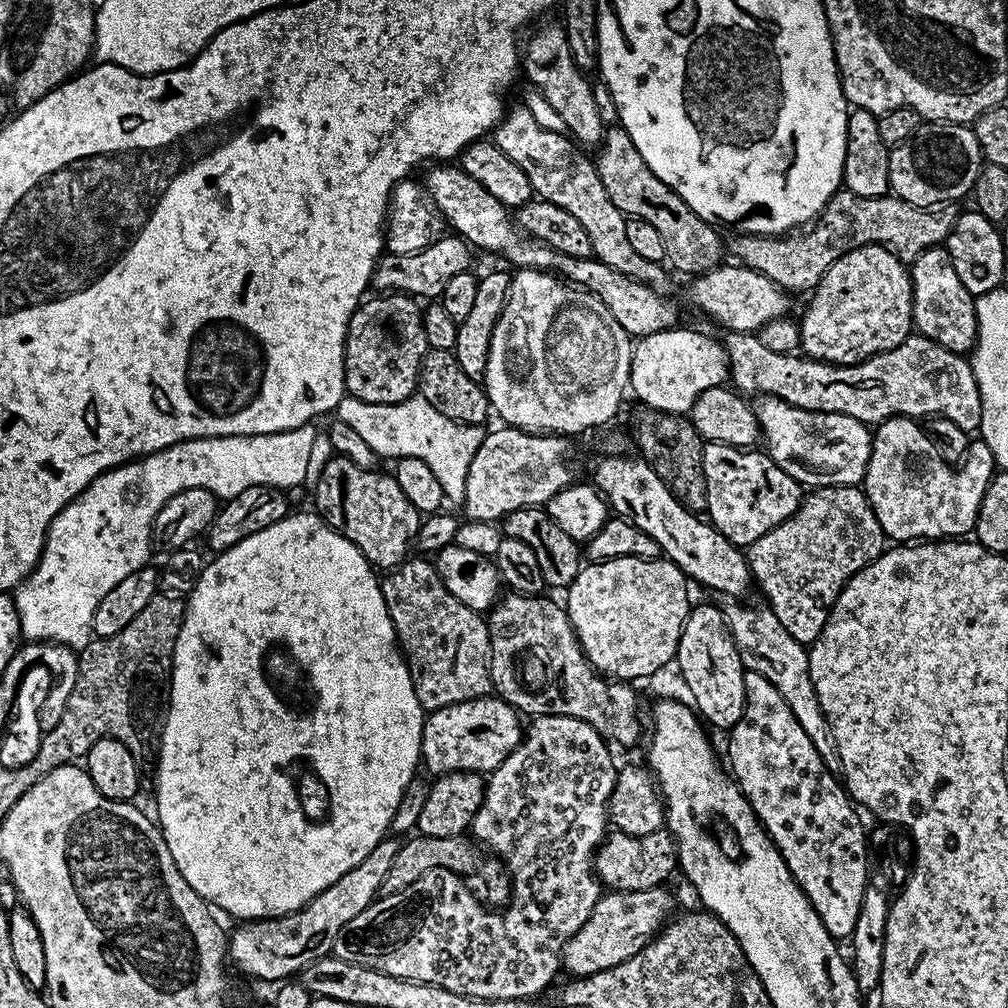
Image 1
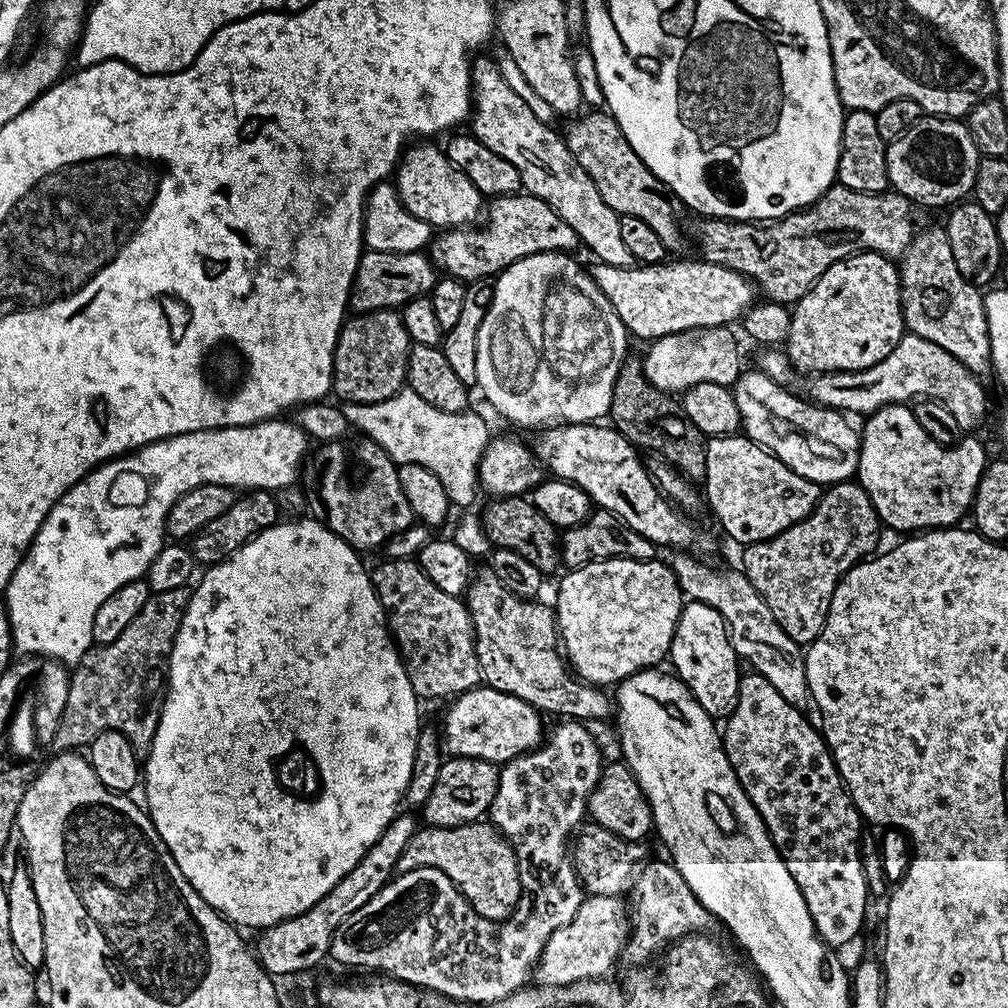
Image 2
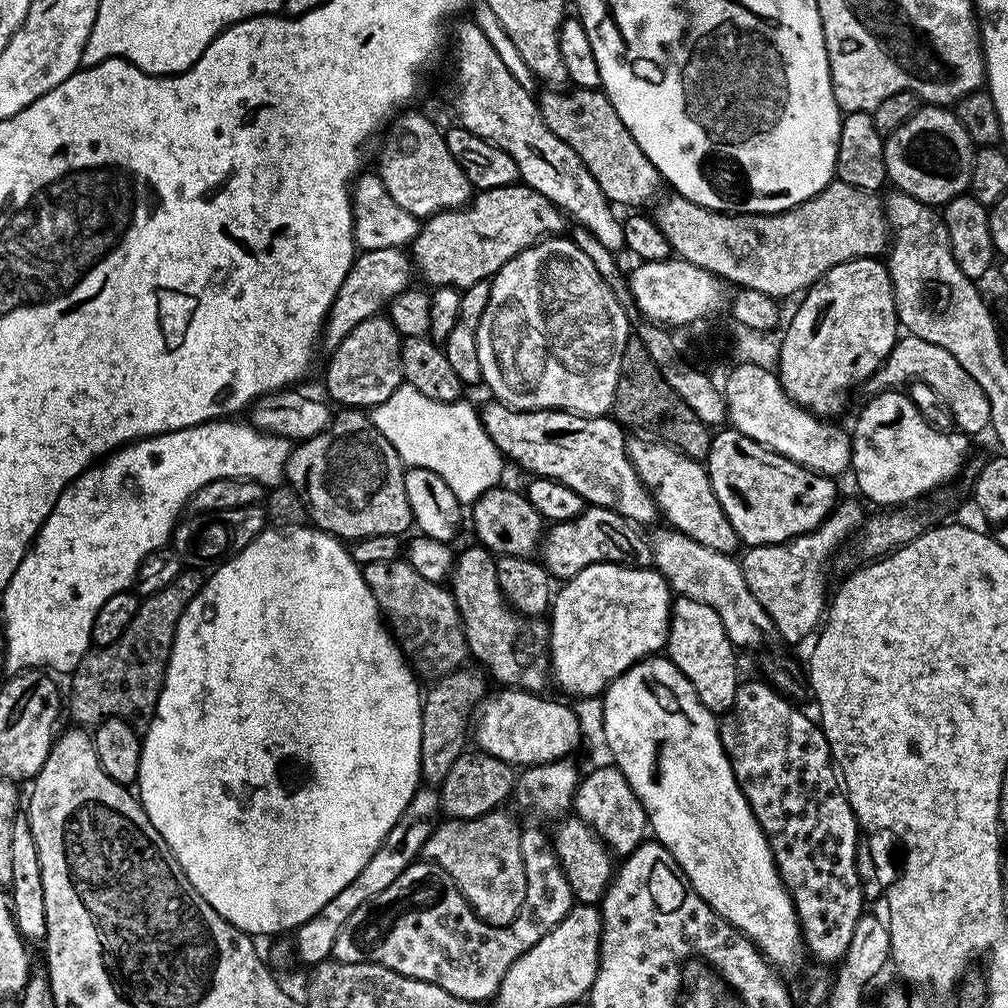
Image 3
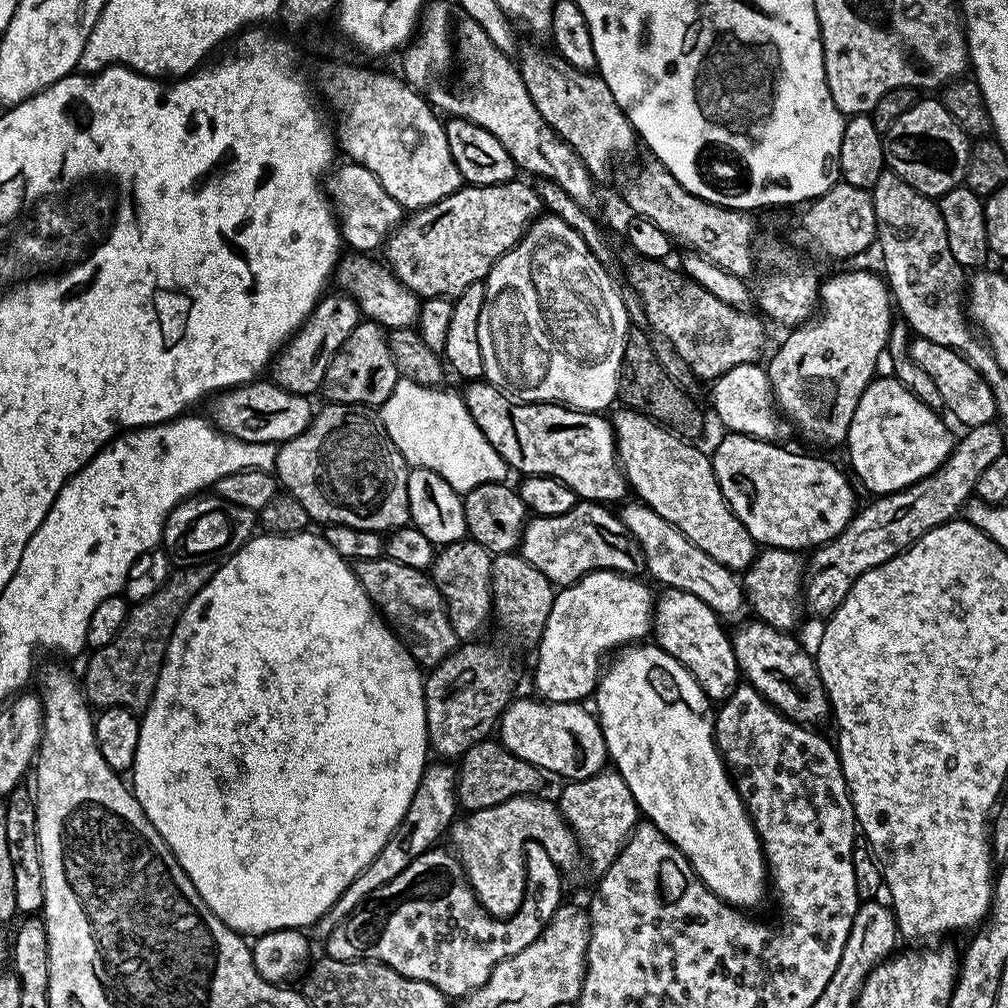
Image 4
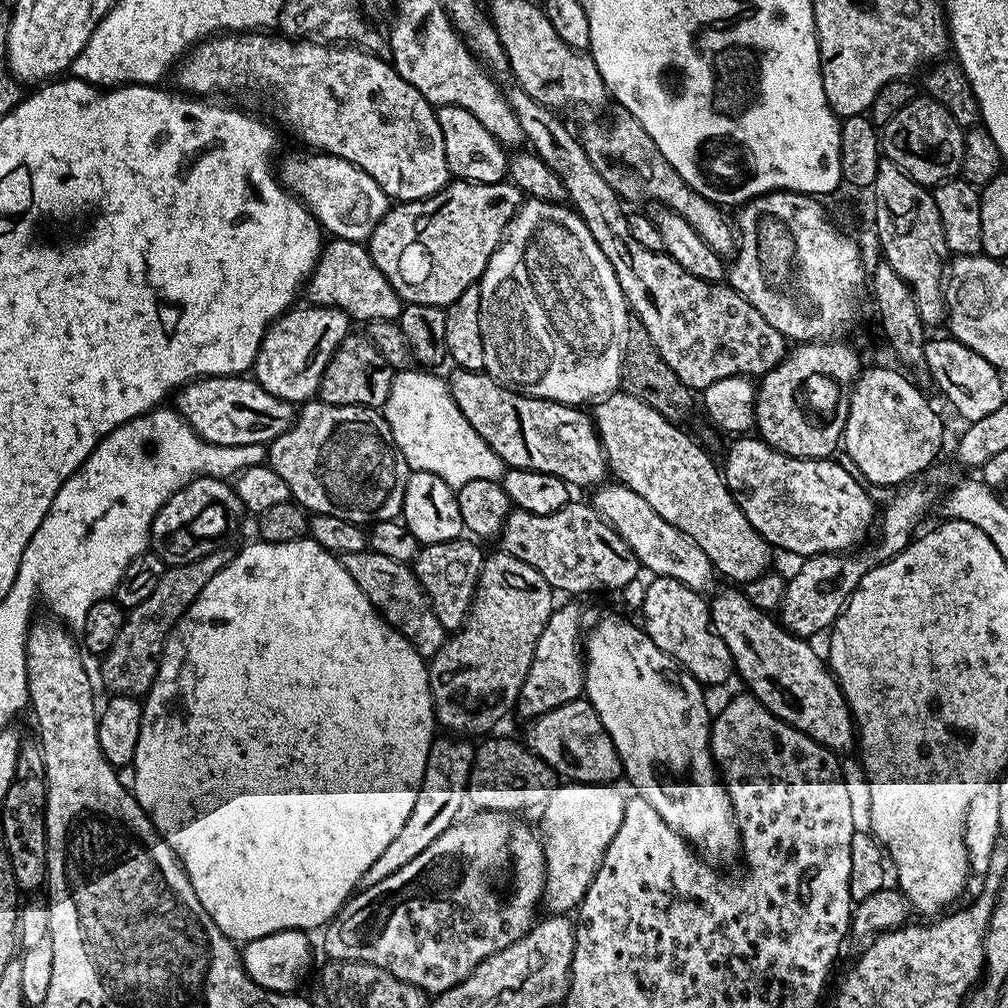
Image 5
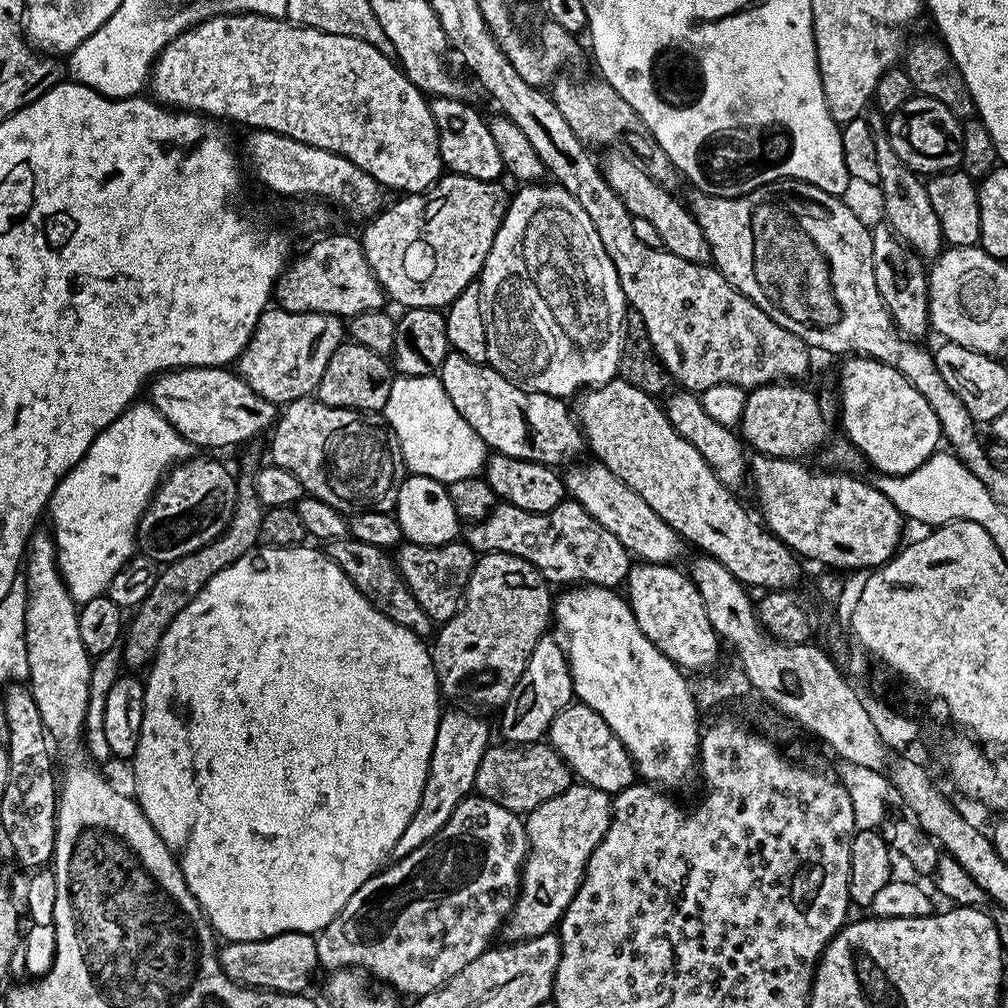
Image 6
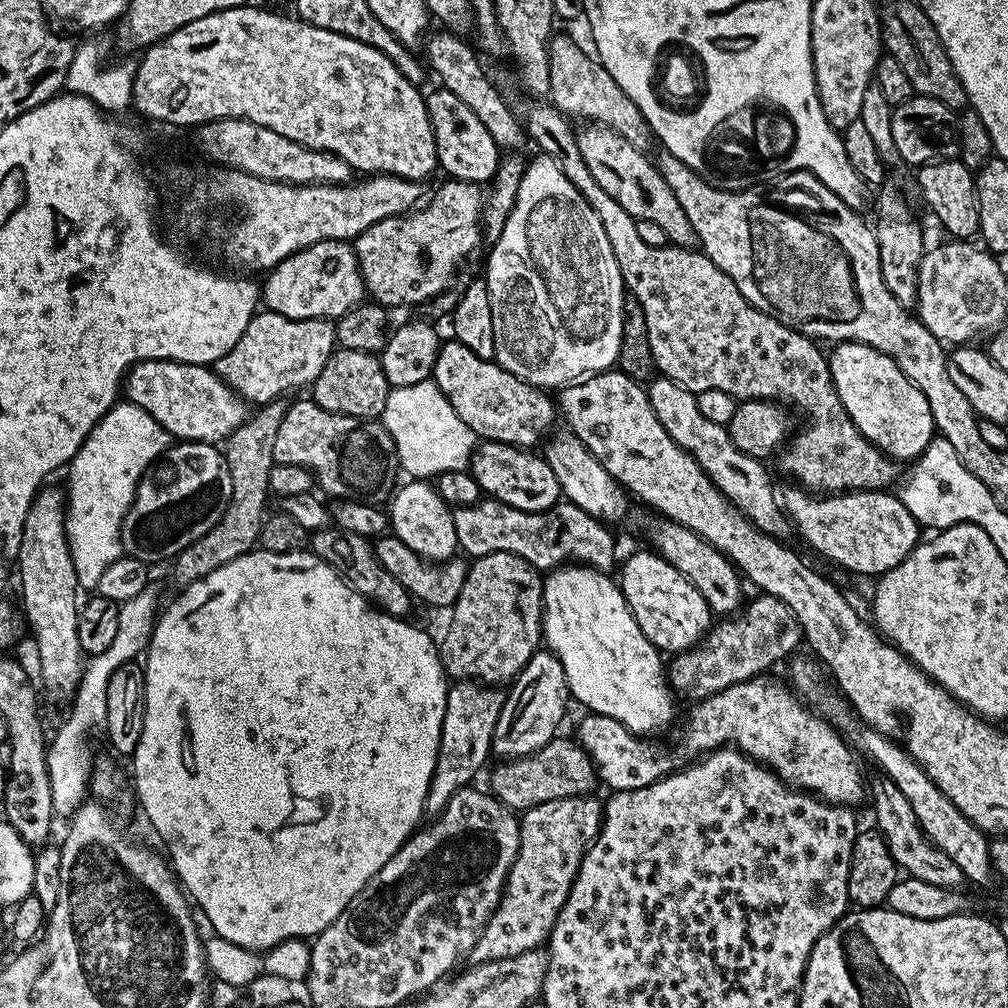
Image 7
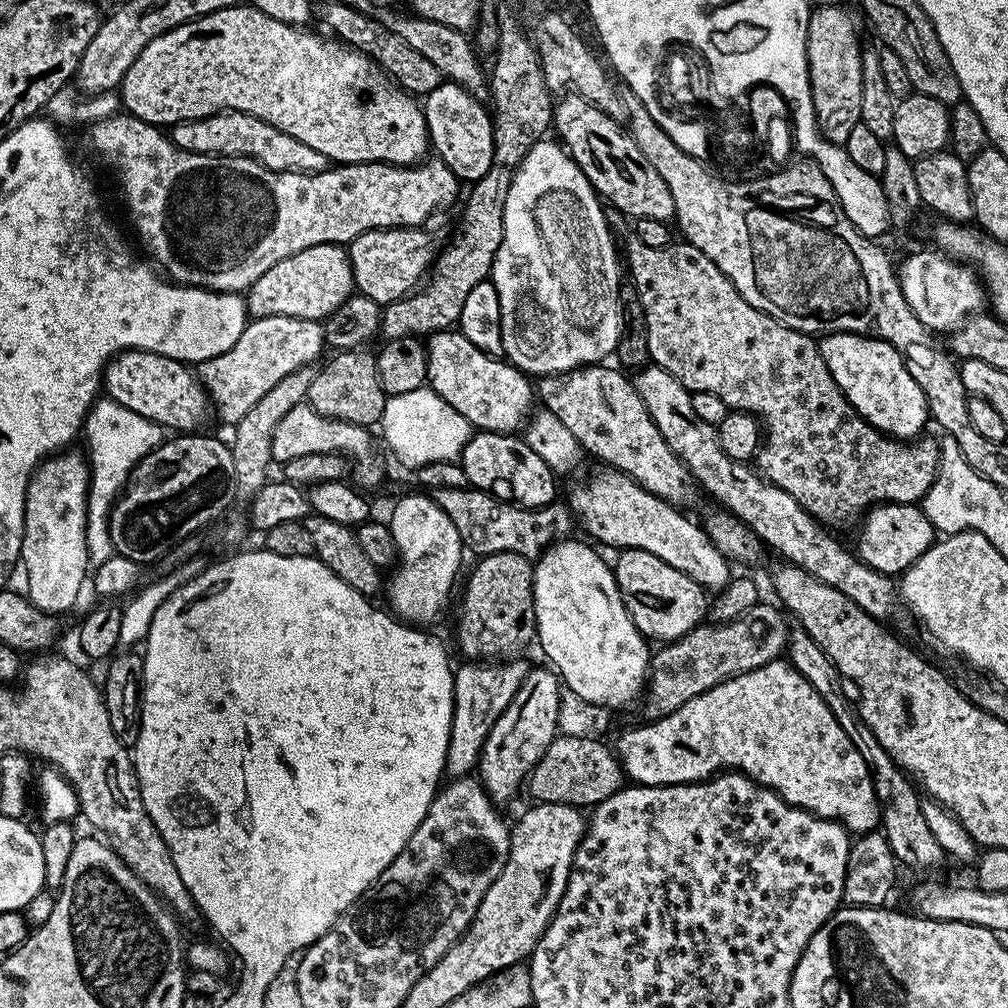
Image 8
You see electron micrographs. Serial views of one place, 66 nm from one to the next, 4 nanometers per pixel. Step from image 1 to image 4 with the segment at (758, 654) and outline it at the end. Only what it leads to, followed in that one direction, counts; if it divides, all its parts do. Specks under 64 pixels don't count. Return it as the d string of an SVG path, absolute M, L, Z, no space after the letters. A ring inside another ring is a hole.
M625 503L625 508L619 509L618 515L626 530L630 530L632 537L642 546L647 575L652 575L664 588L686 590L694 594L694 598L702 598L702 602L706 602L706 606L710 606L710 610L714 610L721 621L736 620L746 612L744 586L737 573L715 562L714 558L690 542L686 534L679 532L647 504L635 503Z

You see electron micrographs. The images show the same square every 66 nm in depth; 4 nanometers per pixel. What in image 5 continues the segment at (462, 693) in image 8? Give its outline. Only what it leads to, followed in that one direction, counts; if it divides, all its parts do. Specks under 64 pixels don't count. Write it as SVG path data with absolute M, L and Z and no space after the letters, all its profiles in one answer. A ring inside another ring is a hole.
M464 738L440 739L433 739L430 746L430 754L426 758L426 770L422 774L422 782L418 786L418 798L414 798L414 810L410 810L410 818L406 818L401 832L390 841L390 846L382 850L382 858L378 858L378 862L374 862L374 866L370 866L366 874L362 874L360 888L369 888L382 882L382 878L390 878L390 874L398 874L402 866L407 866L411 860L417 858L426 846L430 846L464 812L462 810L466 808L468 779L476 750Z

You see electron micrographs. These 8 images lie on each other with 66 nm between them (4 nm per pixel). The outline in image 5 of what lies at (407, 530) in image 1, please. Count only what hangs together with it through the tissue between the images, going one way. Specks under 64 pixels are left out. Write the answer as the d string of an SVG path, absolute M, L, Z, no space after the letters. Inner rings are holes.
M313 398L299 405L292 425L266 448L266 463L290 486L296 503L312 514L334 514L361 526L378 520L395 520L404 511L404 495L410 469L406 458L400 455L394 434L383 411L366 406L338 406Z

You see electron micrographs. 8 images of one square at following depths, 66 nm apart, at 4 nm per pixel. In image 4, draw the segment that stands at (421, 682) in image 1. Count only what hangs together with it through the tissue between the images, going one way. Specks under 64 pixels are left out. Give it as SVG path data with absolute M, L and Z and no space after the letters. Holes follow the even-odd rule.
M386 554L378 558L355 561L354 571L362 590L366 590L373 608L384 617L385 624L395 632L400 643L406 646L406 650L415 658L421 669L431 670L434 665L442 662L458 647L454 626L448 617L444 599L434 586L434 582L428 572L414 570L414 566L402 566L402 562L392 560Z

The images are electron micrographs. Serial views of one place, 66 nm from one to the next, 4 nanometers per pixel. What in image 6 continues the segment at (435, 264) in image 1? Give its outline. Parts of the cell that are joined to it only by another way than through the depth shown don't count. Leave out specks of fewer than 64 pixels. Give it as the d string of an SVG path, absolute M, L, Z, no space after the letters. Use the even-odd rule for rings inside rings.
M269 306L258 318L250 342L242 350L238 374L254 394L283 406L315 393L322 370L326 370L326 362L330 362L330 354L334 354L345 340L346 324L339 316L321 312L288 312L279 306Z

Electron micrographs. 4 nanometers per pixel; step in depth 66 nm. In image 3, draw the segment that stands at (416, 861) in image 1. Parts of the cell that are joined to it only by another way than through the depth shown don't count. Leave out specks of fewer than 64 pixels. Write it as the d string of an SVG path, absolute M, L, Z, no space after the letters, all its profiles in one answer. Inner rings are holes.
M505 810L487 812L478 818L470 818L469 820L445 819L443 822L437 823L436 829L430 834L430 838L426 838L426 846L422 846L422 850L420 851L420 856L423 857L427 863L436 864L453 879L453 882L456 883L457 890L460 891L465 899L468 900L469 904L472 905L472 909L476 912L478 918L480 918L482 922L494 927L506 927L517 923L518 919L516 919L516 915L521 915L524 899L526 898L526 890L528 889L528 879L526 878L524 859L522 858L522 850L520 849L520 833L522 828L521 825L516 825L516 820L510 813L504 811Z

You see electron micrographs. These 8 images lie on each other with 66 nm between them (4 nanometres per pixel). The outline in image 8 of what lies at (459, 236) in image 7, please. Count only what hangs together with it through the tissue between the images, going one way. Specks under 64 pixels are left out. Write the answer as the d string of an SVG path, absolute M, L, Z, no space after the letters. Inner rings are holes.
M371 228L347 245L352 283L359 295L381 306L403 300L427 277L438 251L430 237L419 228Z

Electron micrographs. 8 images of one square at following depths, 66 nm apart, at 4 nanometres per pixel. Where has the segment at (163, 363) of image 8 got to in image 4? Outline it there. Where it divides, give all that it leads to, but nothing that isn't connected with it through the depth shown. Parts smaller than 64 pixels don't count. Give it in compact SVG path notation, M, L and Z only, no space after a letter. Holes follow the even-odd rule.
M257 378L251 384L225 388L211 397L210 420L220 431L242 442L266 442L279 446L290 438L298 438L298 434L310 426L314 415L312 402L307 396L278 387L271 379Z

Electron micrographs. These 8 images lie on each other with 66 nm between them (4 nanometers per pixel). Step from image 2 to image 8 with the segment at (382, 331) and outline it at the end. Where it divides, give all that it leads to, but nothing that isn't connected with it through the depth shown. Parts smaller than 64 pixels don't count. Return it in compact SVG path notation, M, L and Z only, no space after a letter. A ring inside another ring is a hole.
M340 350L333 356L336 357L325 368L321 367L314 382L310 382L306 403L326 418L365 426L379 425L386 393L378 378L375 355L371 351L368 353L368 350Z

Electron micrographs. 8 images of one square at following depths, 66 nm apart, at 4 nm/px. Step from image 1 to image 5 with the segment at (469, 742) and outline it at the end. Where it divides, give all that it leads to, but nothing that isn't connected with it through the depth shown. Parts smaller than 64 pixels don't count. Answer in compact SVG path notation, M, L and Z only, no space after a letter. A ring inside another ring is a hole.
M587 699L567 700L562 706L551 708L531 721L526 743L532 753L552 767L557 777L578 784L610 784L619 781L622 776L620 756L608 731L602 726L598 714Z

